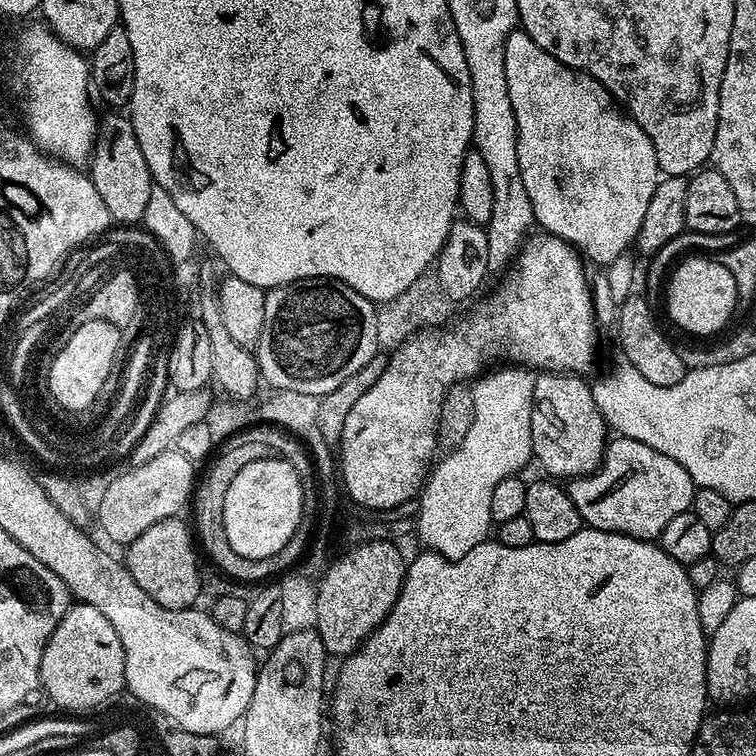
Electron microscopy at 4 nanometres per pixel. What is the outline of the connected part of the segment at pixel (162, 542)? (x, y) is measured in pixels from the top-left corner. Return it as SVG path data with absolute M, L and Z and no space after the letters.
M173 518L154 522L154 526L150 526L150 530L138 534L138 538L134 538L134 542L127 545L126 548L126 552L128 552L126 567L134 578L134 582L138 582L138 586L142 586L142 590L146 590L146 594L150 594L150 598L154 598L154 602L158 602L158 606L166 606L170 610L193 607L200 596L200 564L196 561L198 548L194 543L193 529L189 525L187 528L182 521L183 519Z

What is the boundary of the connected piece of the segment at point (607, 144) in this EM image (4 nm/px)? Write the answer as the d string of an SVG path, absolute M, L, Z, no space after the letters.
M517 30L508 35L504 61L510 106L514 106L518 130L518 170L522 170L522 186L530 194L535 223L539 227L541 224L547 235L565 240L589 261L601 266L612 264L614 258L633 247L642 218L646 218L646 206L650 206L650 198L654 198L656 185L662 179L650 138L631 116L621 111L617 101L594 77L558 62L528 32Z

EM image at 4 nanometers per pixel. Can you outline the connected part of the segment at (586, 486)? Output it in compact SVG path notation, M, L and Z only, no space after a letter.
M617 435L615 439L605 447L604 461L599 468L590 476L573 479L567 485L568 493L581 521L587 527L603 532L617 532L623 536L632 536L636 540L655 541L662 534L662 530L666 530L670 518L678 518L678 514L691 509L697 490L696 483L690 478L690 474L686 474L681 464L674 462L674 458L666 458L666 454L658 454L658 450L622 435Z

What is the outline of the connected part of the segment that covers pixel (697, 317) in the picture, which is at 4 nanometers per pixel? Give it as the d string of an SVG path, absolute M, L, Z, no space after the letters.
M692 256L673 270L672 281L668 284L668 312L678 327L696 336L708 336L727 326L736 304L738 297L734 278L719 259Z

